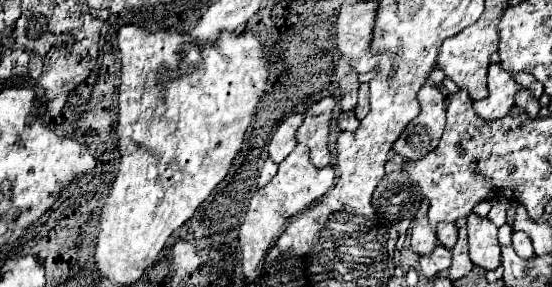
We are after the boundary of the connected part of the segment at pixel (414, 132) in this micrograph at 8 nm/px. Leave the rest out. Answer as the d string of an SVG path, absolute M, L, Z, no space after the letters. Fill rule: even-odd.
M425 84L417 96L421 114L405 128L393 146L397 154L409 160L419 160L421 156L433 152L445 130L445 98L441 90L437 86Z

